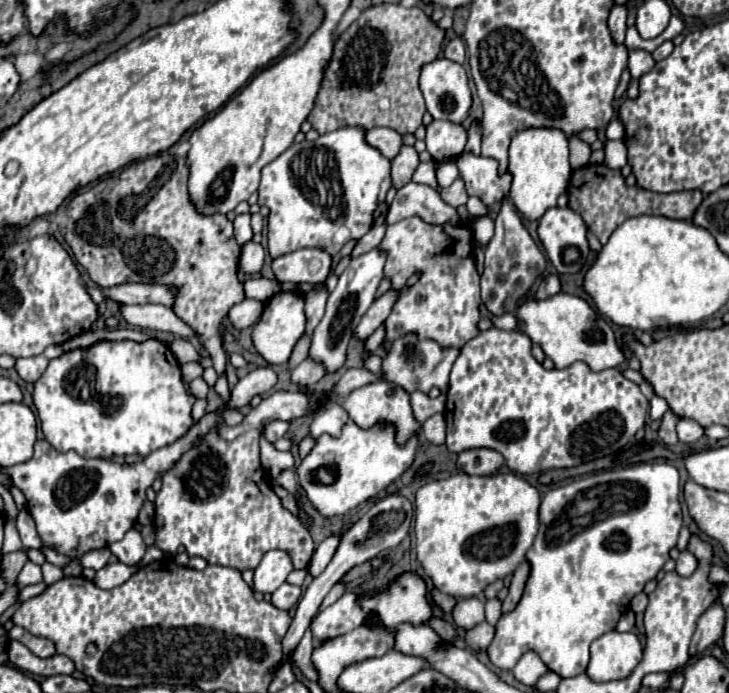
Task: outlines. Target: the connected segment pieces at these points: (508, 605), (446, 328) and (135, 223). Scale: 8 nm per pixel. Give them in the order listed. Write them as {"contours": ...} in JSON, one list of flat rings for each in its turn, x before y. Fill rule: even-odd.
{"contours":[[[522,563,514,571,514,577,512,577,512,583,510,583,510,589,508,589,508,597,502,603,502,613,514,611,514,607,518,605,522,591,524,591,524,585,526,585,526,577,528,577,528,563]],[[414,215,408,219,402,219,394,225,386,227,386,235,382,237,378,249,386,253,386,265,384,265,384,277,390,279,394,291,398,291,398,299,394,301,394,311,388,315,384,327,386,337,382,347,390,351,390,343,402,335,418,335,420,339,434,339,442,349,458,347,462,349,474,335,480,335,478,323,482,319,480,313,480,275,474,259,474,235,472,235,472,223,424,223,422,217],[412,275,418,275,418,281,414,285,408,285,408,279]],[[168,151,136,161,110,175,120,177,118,185,114,183,116,179,108,183,110,193,94,187,74,195,74,199,68,203,68,219,60,225,60,231,70,245,76,261,102,289,120,283,158,283,174,287,176,297,172,311,196,331,200,343,212,357,216,373,220,375,226,369,226,353,222,349,222,337,218,329,224,323,228,309,244,299,244,289,238,279,240,245,226,215,198,215,198,209,194,207,194,203,190,203,188,175,190,171,186,167,186,159,174,157]]]}

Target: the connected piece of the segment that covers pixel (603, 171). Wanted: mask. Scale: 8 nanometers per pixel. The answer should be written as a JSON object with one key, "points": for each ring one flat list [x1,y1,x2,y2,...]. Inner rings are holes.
{"points":[[586,165,572,173,574,181,570,179,568,195,570,195,570,207,582,215,588,229,600,239,600,243,606,243,612,231,622,225,626,219,636,215,664,215,670,219,692,219,696,207,704,199,700,191,680,191,680,193,652,193,638,187,626,187,624,179,618,169,610,169,606,165]]}

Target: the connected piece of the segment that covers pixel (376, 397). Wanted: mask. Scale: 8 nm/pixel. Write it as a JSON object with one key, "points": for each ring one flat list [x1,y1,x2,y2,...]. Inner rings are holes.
{"points":[[376,381,376,383,364,385,360,389,354,389,344,399,342,407,346,409,350,419,360,429,370,429,374,425,394,425,398,445,406,443,406,439,410,439,410,435,414,435,414,431,418,431,418,435,422,431,422,423,418,423,418,419,414,419,414,411,410,411,410,393,390,381]]}

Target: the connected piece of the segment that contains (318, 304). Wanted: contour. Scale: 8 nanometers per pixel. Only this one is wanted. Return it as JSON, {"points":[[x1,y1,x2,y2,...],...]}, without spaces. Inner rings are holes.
{"points":[[326,287,322,289,312,289,304,295,306,301,306,335,314,333,314,327,320,323,322,315,324,315,324,307,326,307,326,299,328,299,328,291]]}

